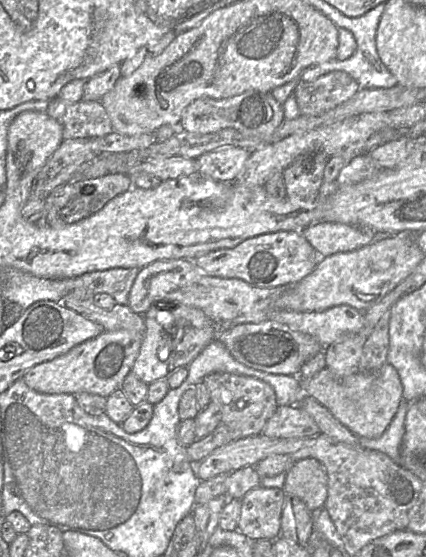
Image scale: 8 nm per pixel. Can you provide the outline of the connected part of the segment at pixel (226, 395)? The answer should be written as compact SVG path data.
M211 373L206 375L202 382L210 393L211 402L220 407L221 424L230 429L232 441L260 435L267 421L278 408L274 389L262 380L245 375Z

